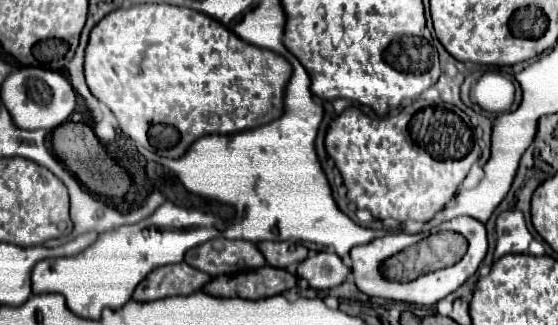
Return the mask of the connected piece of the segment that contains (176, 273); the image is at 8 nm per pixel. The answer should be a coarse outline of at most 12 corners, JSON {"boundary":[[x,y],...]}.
{"boundary":[[188,263],[164,265],[136,287],[134,301],[202,291],[212,277]]}

